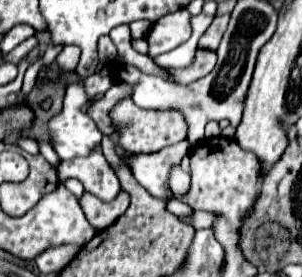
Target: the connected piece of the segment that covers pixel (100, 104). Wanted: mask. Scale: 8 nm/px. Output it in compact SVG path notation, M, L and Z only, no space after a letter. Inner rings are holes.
M124 83L124 87L112 87L112 89L108 89L102 99L92 101L92 103L88 105L86 115L98 125L98 129L100 129L104 135L114 133L114 127L110 127L108 111L110 111L110 107L112 107L118 99L122 99L122 95L130 95L130 85L128 85L128 83Z

